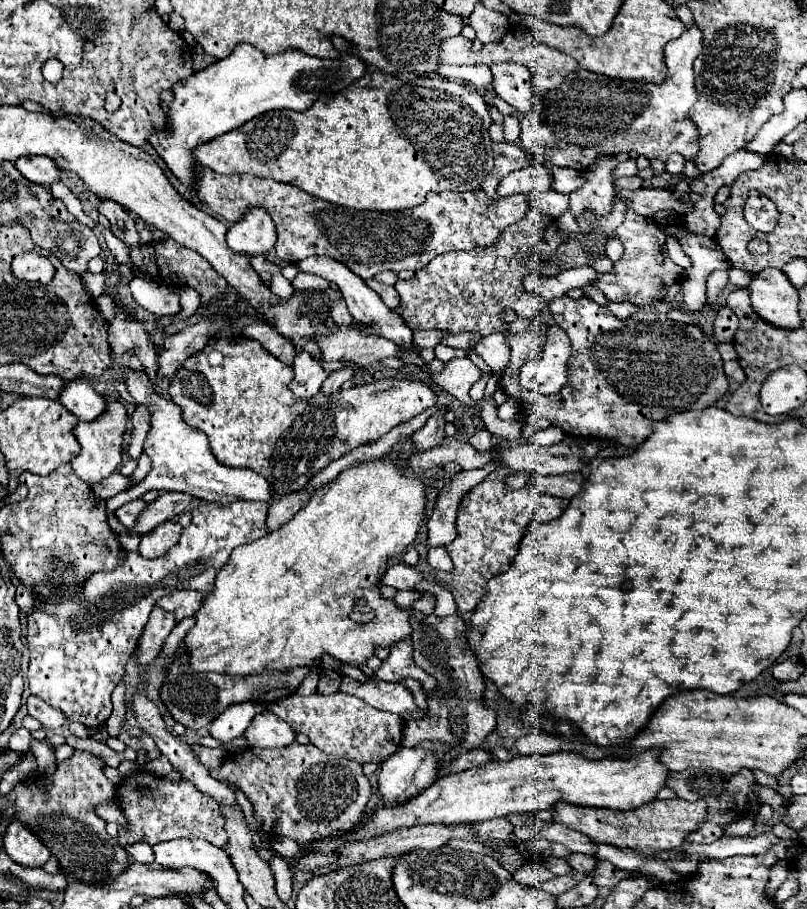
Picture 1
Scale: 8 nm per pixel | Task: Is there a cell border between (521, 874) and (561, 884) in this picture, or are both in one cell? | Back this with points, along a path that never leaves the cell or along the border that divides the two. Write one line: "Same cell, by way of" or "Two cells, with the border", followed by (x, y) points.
Two cells, with the border (542, 888), (546, 881), (549, 881), (550, 879), (553, 879), (555, 877)

